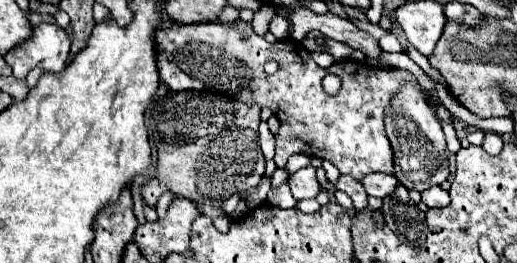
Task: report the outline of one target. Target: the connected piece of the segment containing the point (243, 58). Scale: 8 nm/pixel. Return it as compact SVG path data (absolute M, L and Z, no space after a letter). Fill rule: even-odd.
M237 20L229 24L221 22L209 22L209 24L173 24L169 28L161 28L155 36L157 42L157 66L159 66L159 76L161 80L171 86L171 90L197 90L197 92L217 92L235 100L241 100L243 104L259 104L261 108L271 108L273 114L281 120L281 128L277 134L277 154L275 154L275 164L277 168L285 168L287 158L293 154L305 154L305 156L315 156L321 160L333 162L341 174L353 176L355 180L363 180L367 174L373 172L383 172L383 174L393 174L393 150L385 132L385 108L393 102L393 96L397 94L397 88L401 84L417 84L421 92L425 92L425 98L429 100L429 108L433 108L433 114L437 116L437 106L431 98L431 92L427 92L417 78L399 68L377 68L369 66L363 62L355 60L343 60L335 62L329 70L323 70L321 66L315 64L311 58L309 50L297 42L297 40L277 40L269 44L263 36L257 36L253 32L253 26L249 22ZM267 60L275 60L279 64L279 70L275 74L267 74L263 70ZM327 72L333 72L341 78L341 90L337 96L327 96L321 88L321 80Z

